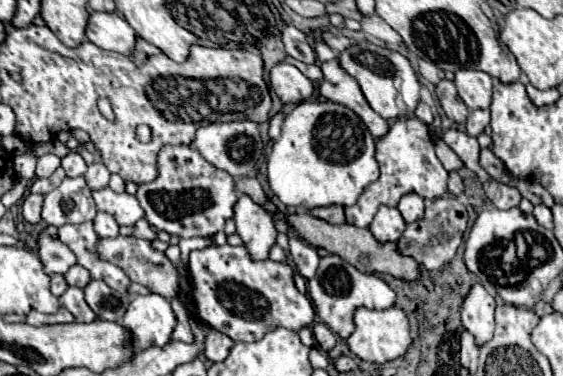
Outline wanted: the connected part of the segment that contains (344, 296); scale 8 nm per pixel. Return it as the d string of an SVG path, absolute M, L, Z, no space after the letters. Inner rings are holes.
M326 255L320 259L320 267L312 279L308 279L308 293L312 297L312 303L316 307L316 313L320 319L334 329L336 335L346 339L354 331L354 321L352 315L358 307L368 307L368 309L388 309L394 305L394 291L376 275L372 273L362 273L338 255Z

